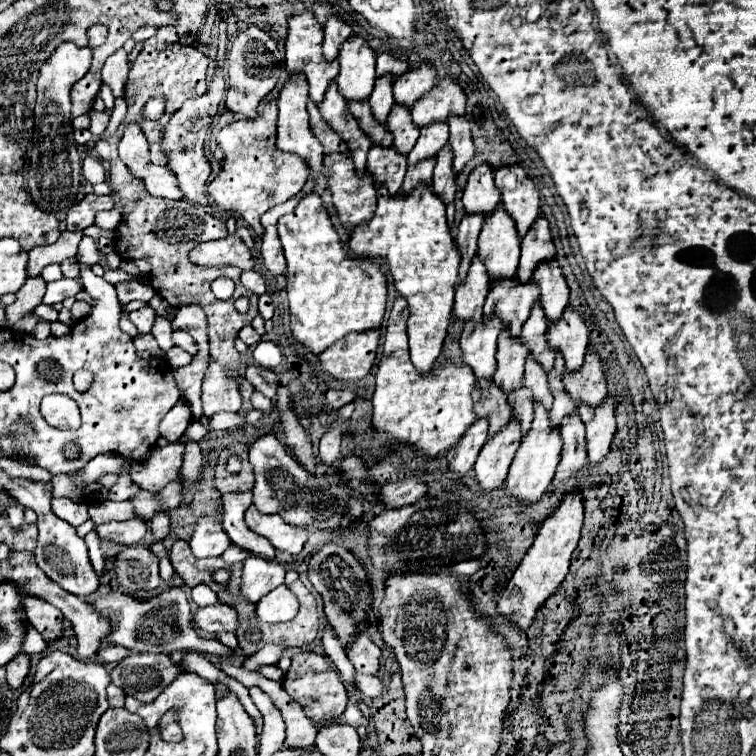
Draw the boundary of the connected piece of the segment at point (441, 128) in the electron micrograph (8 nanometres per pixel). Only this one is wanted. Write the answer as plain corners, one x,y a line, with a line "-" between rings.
445,124
427,126
425,130
421,130
421,136
413,146
413,150
407,154
407,164
417,166
427,158
437,156
439,150
447,144
447,138
449,138
449,130
445,130

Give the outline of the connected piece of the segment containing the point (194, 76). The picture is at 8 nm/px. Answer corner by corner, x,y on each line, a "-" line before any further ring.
173,26
157,28
157,34
143,44
143,50
135,58
135,64
129,70
129,80
125,86
125,102
129,106
127,112
131,110
131,114
139,114
139,106
143,106
151,96
165,98
165,114
159,120
141,122
141,128
149,140
149,154
155,164
165,164
165,154
161,154
161,148
159,148
159,130
163,130
171,114
177,112
185,100
199,98
207,92
207,80
205,80
207,64
209,64
207,56
203,56
197,48
179,44
179,38

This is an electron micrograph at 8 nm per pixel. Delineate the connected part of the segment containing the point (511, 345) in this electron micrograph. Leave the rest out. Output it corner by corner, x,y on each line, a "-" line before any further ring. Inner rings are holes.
505,330
501,332
499,346
497,346
497,372
493,376
493,382
509,396
515,390
523,386
523,368
527,360
527,350
521,346
521,340
509,342
509,334

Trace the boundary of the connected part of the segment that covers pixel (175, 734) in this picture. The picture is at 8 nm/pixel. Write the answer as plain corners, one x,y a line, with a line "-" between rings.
169,713
159,723
158,730
161,732
161,738
167,742
181,742
184,738
179,724

